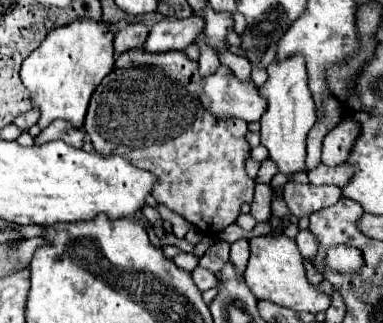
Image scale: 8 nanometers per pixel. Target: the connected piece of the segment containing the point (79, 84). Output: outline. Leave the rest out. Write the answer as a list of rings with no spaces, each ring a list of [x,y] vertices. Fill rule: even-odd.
[[[75,20],[51,30],[21,66],[21,82],[29,90],[33,106],[41,112],[39,128],[47,128],[53,120],[67,120],[75,128],[81,128],[89,98],[99,82],[111,72],[113,62],[113,34],[103,22]]]

